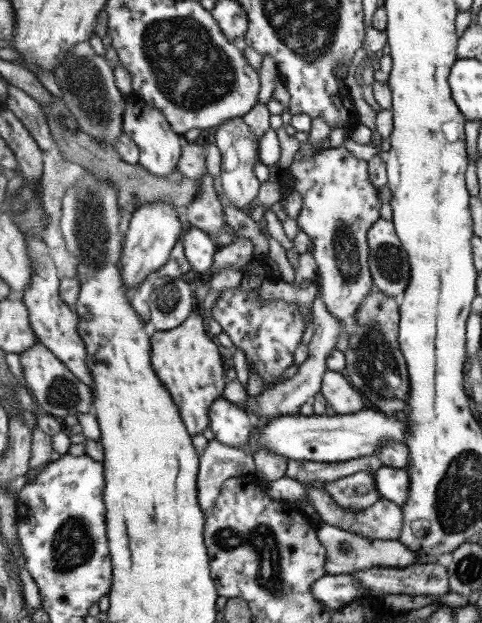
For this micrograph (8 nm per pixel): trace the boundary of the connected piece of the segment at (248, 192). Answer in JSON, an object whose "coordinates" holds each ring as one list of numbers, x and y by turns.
{"coordinates":[[234,117,225,124,221,124,214,135,215,144,221,151,221,182,224,192,239,209,244,210,247,205,255,203,261,193,262,181,256,174,256,163,260,153,257,134,245,121,244,117]]}

